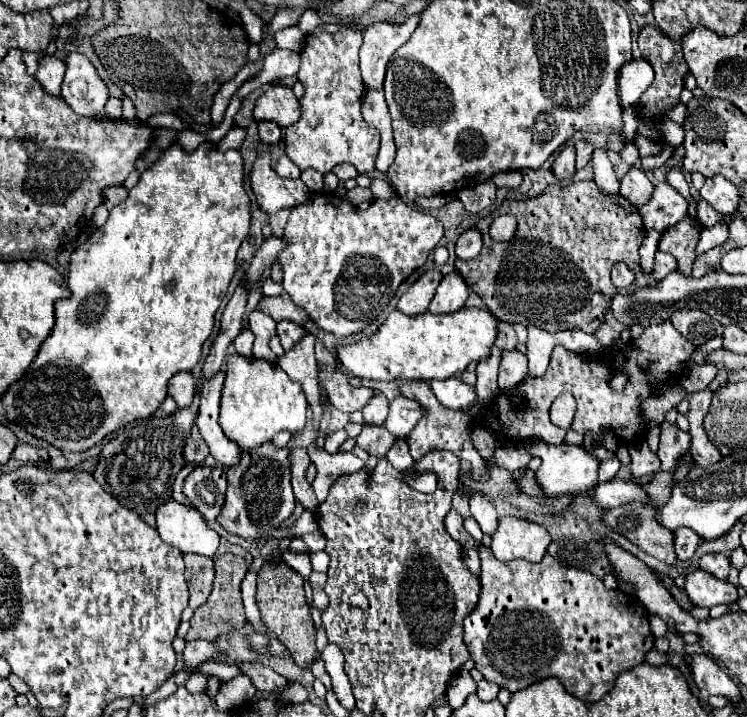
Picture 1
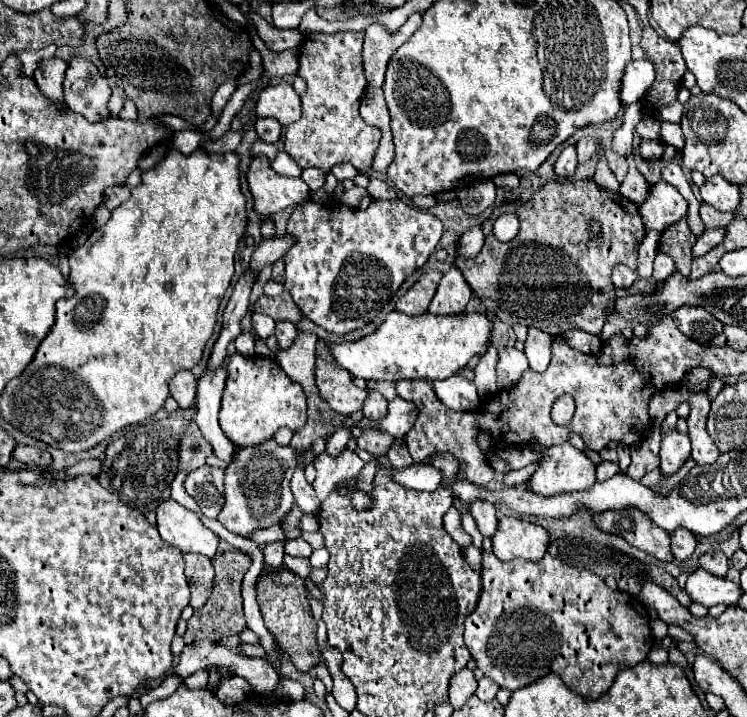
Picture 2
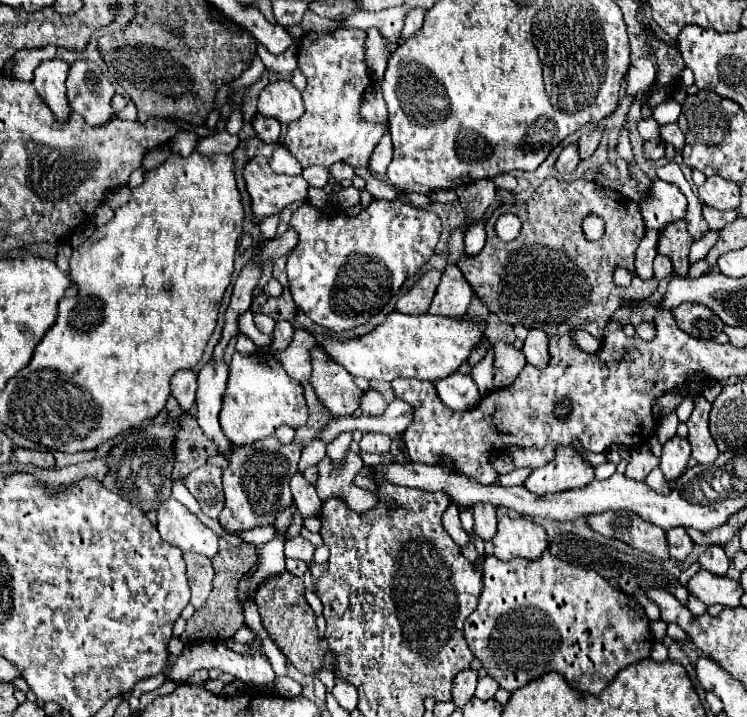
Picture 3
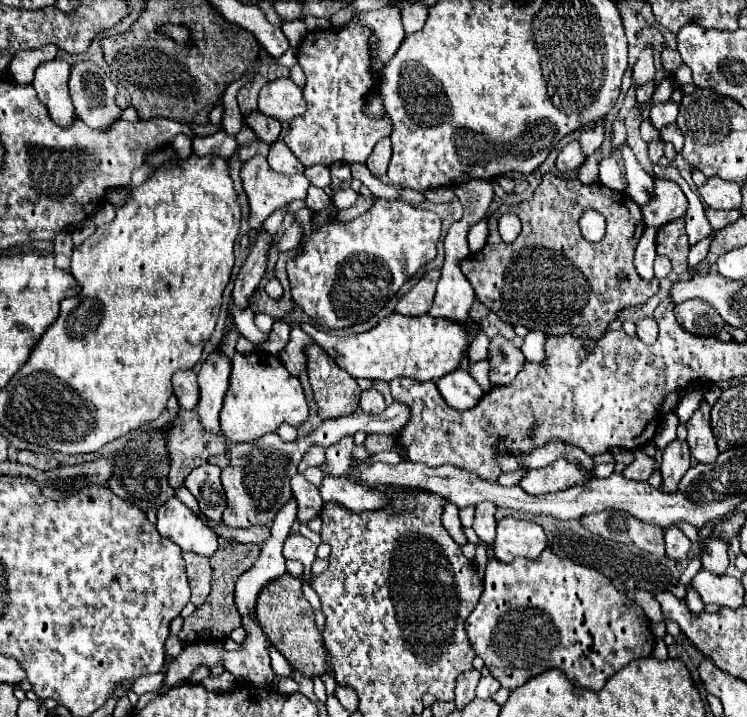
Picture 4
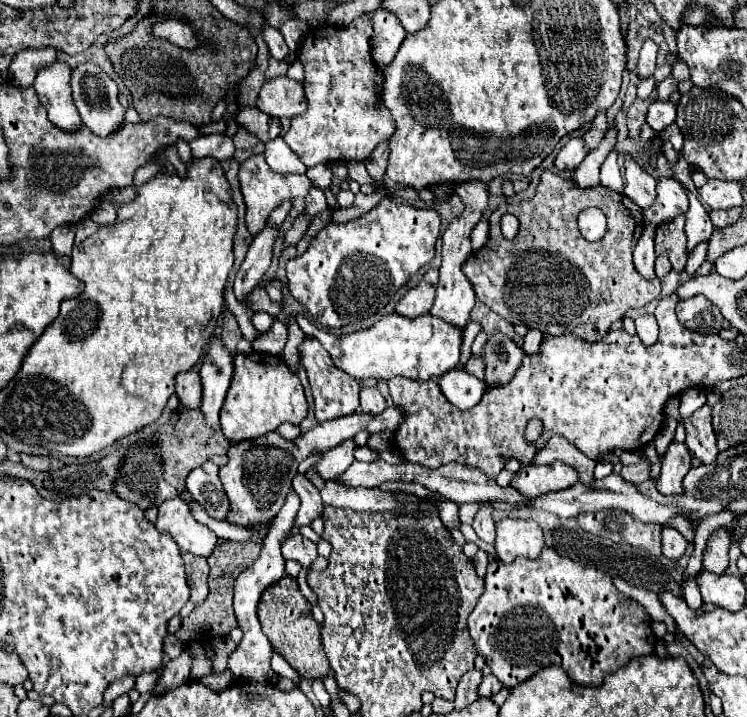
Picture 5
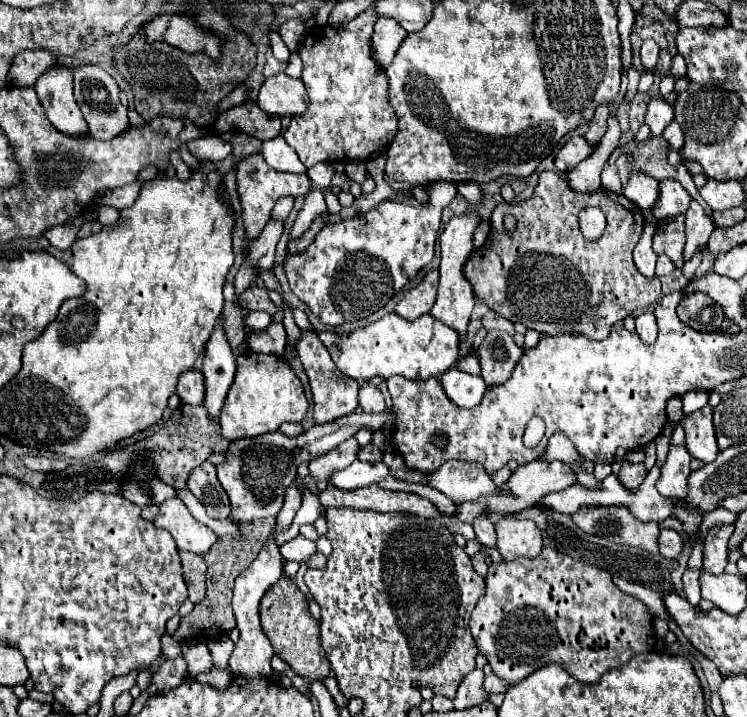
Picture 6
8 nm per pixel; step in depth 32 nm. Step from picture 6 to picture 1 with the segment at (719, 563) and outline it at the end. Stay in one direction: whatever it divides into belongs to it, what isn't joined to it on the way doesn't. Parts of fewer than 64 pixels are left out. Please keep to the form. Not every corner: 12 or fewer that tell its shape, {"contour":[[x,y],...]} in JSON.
{"contour":[[706,554],[700,568],[726,580],[730,560],[724,554]]}

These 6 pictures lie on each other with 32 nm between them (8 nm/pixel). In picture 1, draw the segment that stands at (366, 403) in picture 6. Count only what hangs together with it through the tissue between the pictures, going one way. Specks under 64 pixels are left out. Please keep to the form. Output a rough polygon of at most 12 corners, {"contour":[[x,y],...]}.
{"contour":[[382,392],[362,410],[364,422],[382,426],[388,416],[388,400]]}

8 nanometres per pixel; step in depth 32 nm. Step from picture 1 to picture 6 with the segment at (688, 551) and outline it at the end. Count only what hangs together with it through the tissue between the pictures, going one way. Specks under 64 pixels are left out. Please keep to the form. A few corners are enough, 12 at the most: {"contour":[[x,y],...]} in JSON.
{"contour":[[660,530],[658,548],[676,558],[684,546],[676,530]]}

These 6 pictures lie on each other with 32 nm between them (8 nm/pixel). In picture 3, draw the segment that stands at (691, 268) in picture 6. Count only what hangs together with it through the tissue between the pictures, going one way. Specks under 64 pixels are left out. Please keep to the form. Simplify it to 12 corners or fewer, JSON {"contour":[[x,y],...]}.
{"contour":[[710,230],[690,248],[690,264],[702,260],[716,242],[716,232]]}

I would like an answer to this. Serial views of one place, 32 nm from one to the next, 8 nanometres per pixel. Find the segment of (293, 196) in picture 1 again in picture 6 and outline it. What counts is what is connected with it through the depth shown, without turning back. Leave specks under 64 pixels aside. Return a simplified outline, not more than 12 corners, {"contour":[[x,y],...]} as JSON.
{"contour":[[260,154],[238,162],[242,220],[256,240],[276,200],[306,196],[306,173],[268,168]]}

